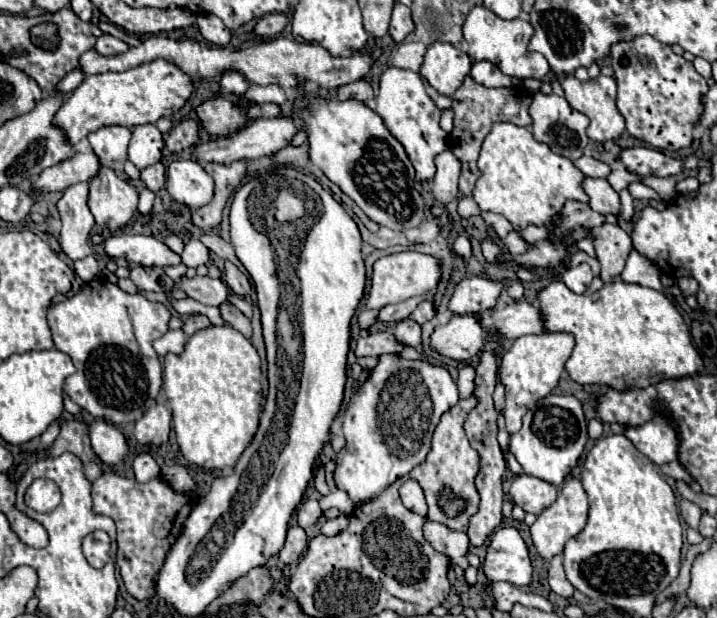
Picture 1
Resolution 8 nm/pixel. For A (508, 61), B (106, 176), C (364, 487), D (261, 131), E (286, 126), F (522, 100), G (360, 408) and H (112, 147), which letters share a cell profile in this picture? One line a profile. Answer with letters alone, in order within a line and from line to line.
A
B
C G
D E
F
H

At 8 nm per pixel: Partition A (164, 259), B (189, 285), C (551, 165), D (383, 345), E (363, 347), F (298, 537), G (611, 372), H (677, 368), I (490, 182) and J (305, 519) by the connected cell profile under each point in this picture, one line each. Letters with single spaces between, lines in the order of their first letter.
A
B
C I
D E
F
G H
J

